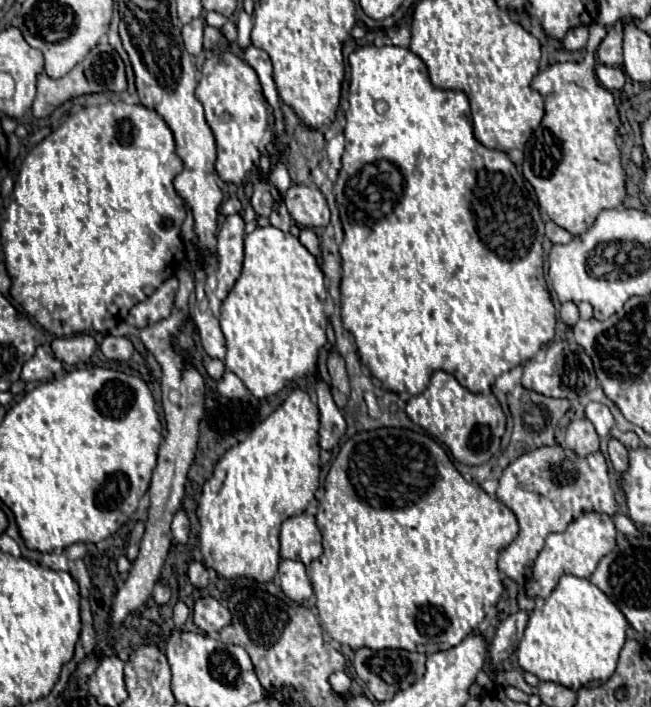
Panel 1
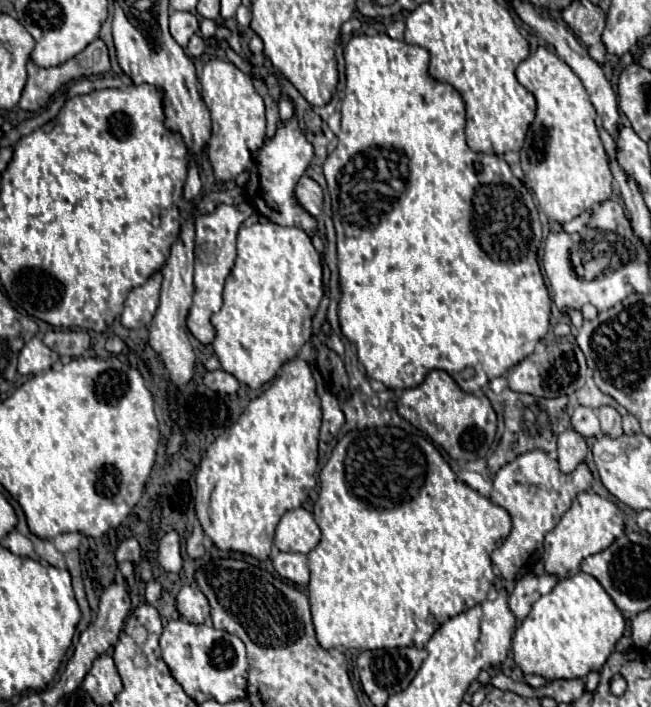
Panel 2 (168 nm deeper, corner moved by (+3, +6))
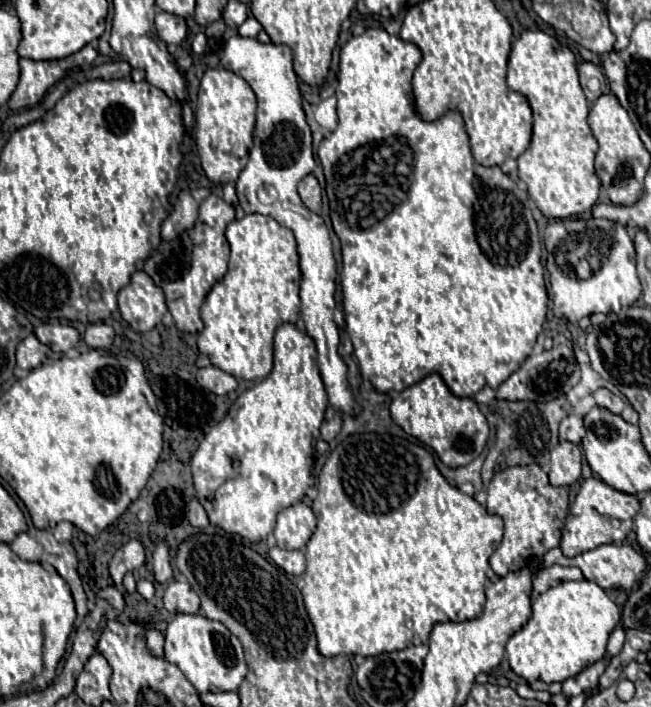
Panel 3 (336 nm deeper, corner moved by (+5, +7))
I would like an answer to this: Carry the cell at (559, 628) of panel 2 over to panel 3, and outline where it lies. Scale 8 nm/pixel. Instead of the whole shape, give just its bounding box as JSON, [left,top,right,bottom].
[507,581,619,683]

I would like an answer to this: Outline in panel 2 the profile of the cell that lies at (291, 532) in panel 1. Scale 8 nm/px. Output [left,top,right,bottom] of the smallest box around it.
[275,508,321,554]

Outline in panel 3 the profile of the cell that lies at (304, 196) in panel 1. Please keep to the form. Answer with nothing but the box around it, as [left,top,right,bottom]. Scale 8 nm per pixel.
[299,175,321,213]

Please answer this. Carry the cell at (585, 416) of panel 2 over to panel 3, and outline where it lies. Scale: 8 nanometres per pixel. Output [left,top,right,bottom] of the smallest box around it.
[559,415,585,445]

